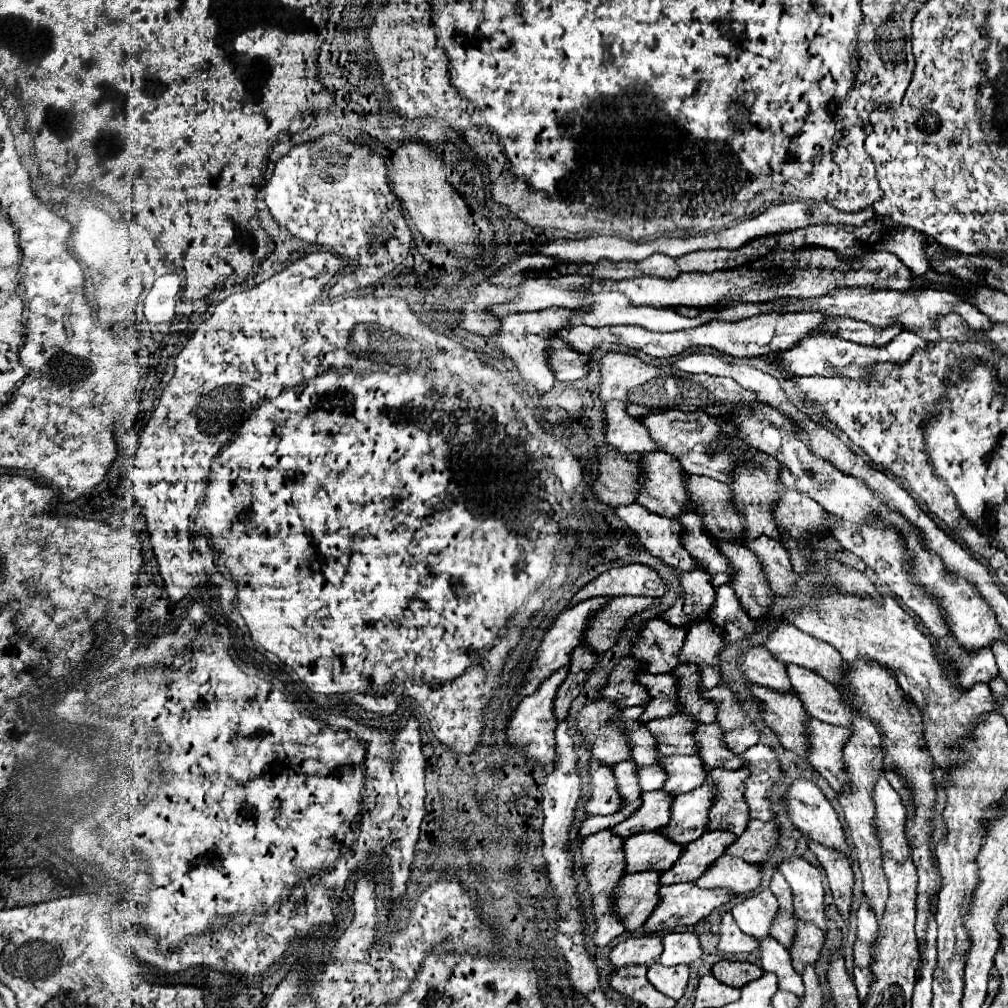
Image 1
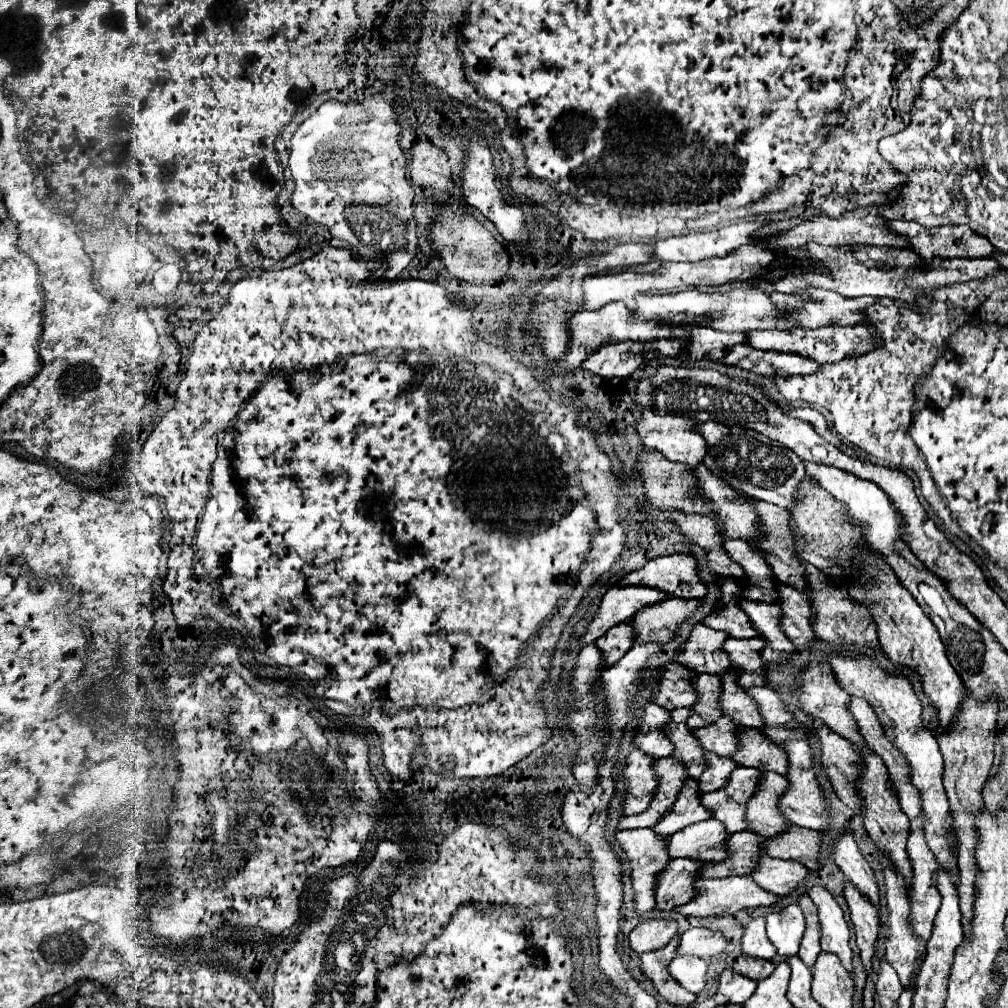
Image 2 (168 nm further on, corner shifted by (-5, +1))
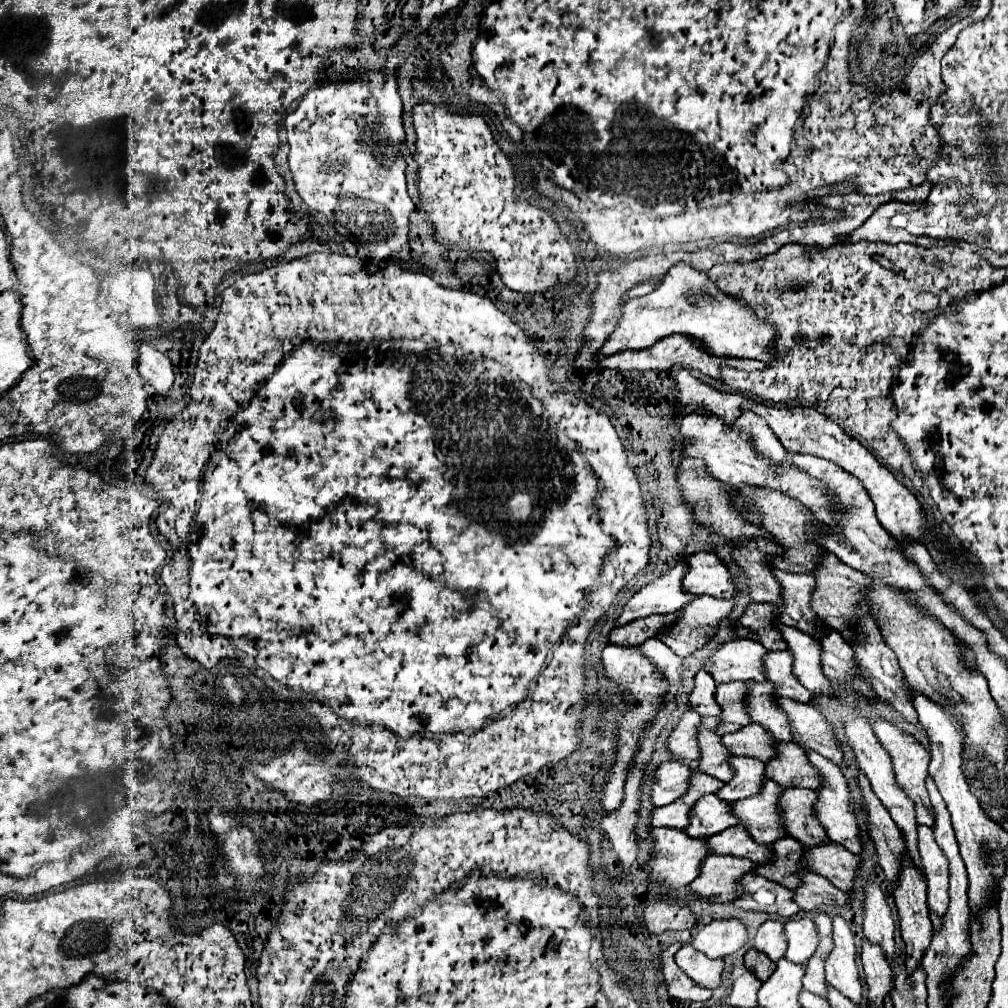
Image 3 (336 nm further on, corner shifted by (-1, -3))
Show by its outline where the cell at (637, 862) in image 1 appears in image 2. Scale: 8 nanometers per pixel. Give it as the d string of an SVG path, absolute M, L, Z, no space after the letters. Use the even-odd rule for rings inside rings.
M710 818L700 824L686 826L684 830L668 836L666 842L672 858L702 858L704 862L716 862L728 856L728 852L724 852L726 836L728 832L724 824L720 824L716 818Z

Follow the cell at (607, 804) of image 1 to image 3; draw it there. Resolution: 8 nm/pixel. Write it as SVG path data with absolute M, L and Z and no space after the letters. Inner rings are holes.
M668 760L662 762L654 770L654 784L650 790L650 800L654 806L666 806L672 800L678 800L688 788L692 770L680 764L678 760Z

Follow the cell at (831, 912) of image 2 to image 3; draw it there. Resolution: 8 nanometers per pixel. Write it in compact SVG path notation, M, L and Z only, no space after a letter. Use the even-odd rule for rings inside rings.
M832 916L832 934L834 950L824 960L826 982L858 1004L862 998L862 986L856 968L856 946L850 926L842 916Z

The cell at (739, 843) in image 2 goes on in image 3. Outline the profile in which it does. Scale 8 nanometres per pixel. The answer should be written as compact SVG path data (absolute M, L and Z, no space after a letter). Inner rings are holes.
M784 836L772 842L770 850L774 854L772 860L758 864L752 872L790 890L798 888L800 870L804 870L804 866L800 866L798 862L800 862L800 852L804 852L804 846L800 846L800 842L792 840L790 836Z

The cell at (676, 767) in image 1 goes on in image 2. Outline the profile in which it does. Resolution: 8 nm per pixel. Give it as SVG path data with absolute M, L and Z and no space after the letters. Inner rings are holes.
M706 752L704 756L708 760L708 768L700 776L700 788L704 792L714 792L718 788L724 788L724 784L728 782L728 776L732 774L732 768L738 768L740 764L736 764L730 758L716 756L714 752Z

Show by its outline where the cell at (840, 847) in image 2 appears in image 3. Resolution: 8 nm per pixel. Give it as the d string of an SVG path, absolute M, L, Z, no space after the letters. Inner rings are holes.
M868 882L864 890L864 936L876 944L880 944L888 956L888 960L896 952L894 944L894 920L892 912L884 900L884 894L876 882Z

